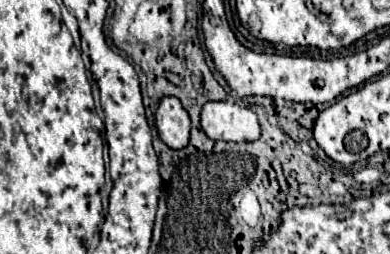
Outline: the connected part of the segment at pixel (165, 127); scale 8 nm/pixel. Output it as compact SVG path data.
M177 97L159 99L159 107L155 111L155 125L159 137L171 149L183 149L189 143L191 121Z

